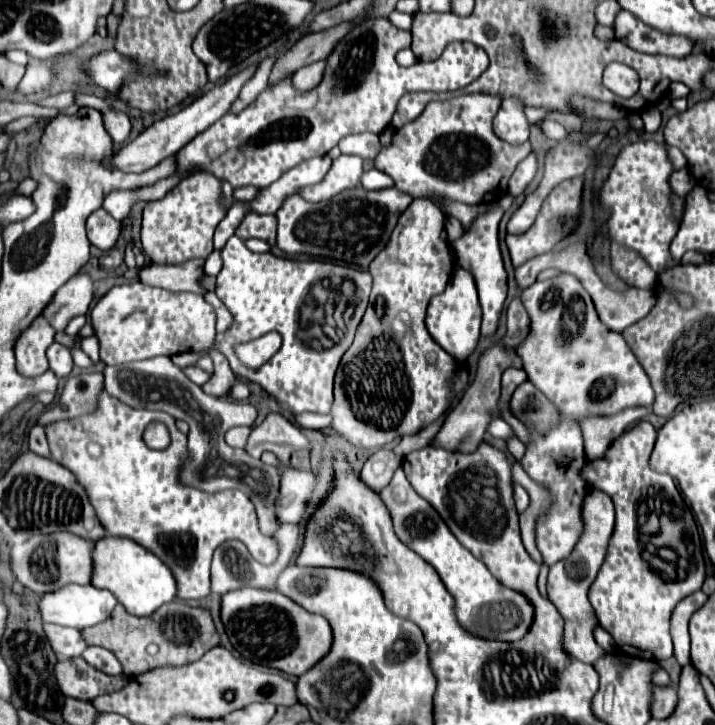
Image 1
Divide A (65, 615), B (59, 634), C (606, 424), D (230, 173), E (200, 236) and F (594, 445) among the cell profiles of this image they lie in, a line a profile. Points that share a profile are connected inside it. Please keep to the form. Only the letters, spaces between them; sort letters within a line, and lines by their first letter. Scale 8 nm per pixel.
A
B
C F
D
E

